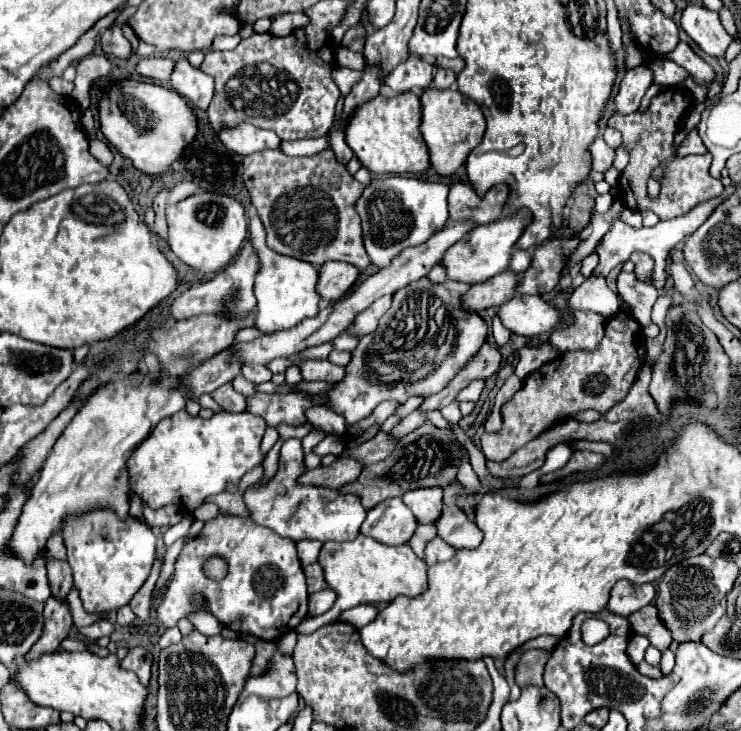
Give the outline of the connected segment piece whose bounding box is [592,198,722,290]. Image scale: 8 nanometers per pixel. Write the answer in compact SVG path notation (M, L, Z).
M710 198L710 200L702 202L702 204L698 204L696 208L692 208L686 216L680 216L680 218L674 218L674 220L666 220L666 222L658 222L658 224L652 226L652 228L634 230L634 228L630 228L628 224L624 224L622 218L614 220L610 232L604 234L602 244L598 246L600 262L598 262L598 266L594 268L592 276L604 276L604 278L606 278L612 268L620 266L624 260L630 260L630 254L636 252L636 250L640 250L640 252L646 252L646 254L650 254L650 256L654 258L654 262L656 262L654 286L660 290L660 288L664 286L664 280L666 280L666 270L664 270L664 268L666 268L666 256L668 256L668 252L670 252L678 242L684 242L686 236L690 236L690 234L712 214L712 210L714 210L720 202L722 202L722 198Z

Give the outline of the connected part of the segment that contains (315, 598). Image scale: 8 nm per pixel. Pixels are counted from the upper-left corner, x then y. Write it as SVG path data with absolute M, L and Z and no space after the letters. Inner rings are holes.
M330 588L309 595L308 614L314 616L324 614L333 606L336 598L337 594Z

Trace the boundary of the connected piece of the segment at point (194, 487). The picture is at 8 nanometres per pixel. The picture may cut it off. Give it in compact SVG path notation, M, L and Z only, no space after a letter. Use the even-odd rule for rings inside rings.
M180 410L162 420L144 440L144 444L140 444L128 458L132 490L144 500L146 506L154 510L176 504L178 508L194 512L208 496L222 494L228 484L238 486L246 472L262 466L264 454L260 450L260 442L264 430L266 422L248 412L220 412L210 420L204 420ZM240 444L244 448L240 448Z

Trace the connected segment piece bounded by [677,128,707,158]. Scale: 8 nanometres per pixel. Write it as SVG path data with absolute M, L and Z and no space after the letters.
M696 128L691 130L679 145L677 149L677 155L678 157L682 158L685 155L690 154L691 152L692 154L704 154L707 152L707 148L699 137Z

